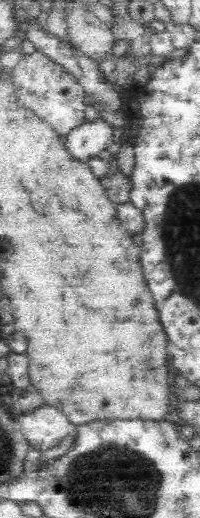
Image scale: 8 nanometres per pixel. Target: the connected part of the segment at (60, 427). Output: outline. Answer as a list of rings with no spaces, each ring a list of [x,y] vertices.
[[[45,404],[23,412],[16,421],[28,440],[30,449],[40,451],[55,449],[64,436],[77,431],[77,427],[71,424],[61,409],[49,408]]]

